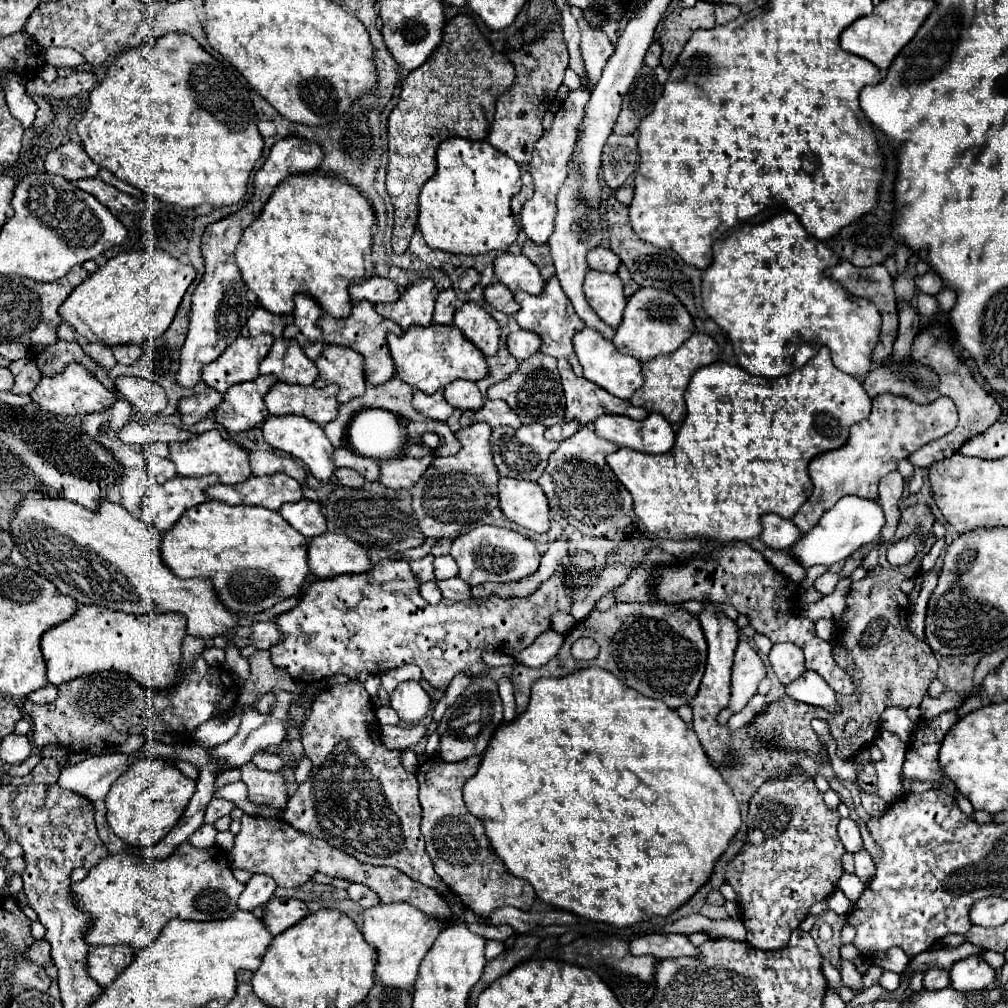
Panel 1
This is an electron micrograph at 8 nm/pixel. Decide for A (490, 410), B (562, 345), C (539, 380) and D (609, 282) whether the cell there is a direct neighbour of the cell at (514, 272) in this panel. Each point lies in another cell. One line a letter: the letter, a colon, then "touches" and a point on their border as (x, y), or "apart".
A: apart
B: touches (531, 293)
C: apart
D: apart

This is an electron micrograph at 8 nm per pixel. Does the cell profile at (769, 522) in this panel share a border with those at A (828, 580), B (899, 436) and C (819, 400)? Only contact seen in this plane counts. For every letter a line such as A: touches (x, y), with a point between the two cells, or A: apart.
A: apart
B: touches (796, 526)
C: touches (769, 513)

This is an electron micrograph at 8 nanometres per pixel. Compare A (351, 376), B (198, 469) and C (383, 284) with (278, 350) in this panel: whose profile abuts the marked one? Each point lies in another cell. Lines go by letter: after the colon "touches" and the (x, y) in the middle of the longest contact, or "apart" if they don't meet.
A: touches (316, 367)
B: apart
C: apart

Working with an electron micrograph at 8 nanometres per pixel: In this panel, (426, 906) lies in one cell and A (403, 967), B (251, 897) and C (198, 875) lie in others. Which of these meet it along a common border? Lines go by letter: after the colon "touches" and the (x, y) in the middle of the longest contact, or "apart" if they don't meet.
A: touches (417, 909)
B: touches (270, 877)
C: touches (229, 861)

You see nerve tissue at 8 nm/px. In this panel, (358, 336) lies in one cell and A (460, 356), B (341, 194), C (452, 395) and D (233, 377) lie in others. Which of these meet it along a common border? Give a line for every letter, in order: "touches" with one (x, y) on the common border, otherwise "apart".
A: touches (388, 348)
B: touches (340, 316)
C: apart
D: apart

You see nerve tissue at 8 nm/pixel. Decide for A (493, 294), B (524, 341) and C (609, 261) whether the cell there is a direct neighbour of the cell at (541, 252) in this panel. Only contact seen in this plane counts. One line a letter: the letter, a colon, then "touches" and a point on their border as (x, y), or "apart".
A: apart
B: apart
C: apart

